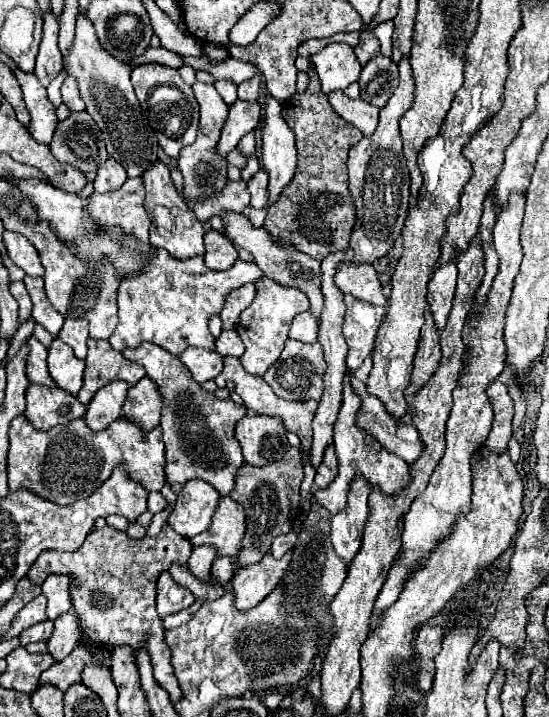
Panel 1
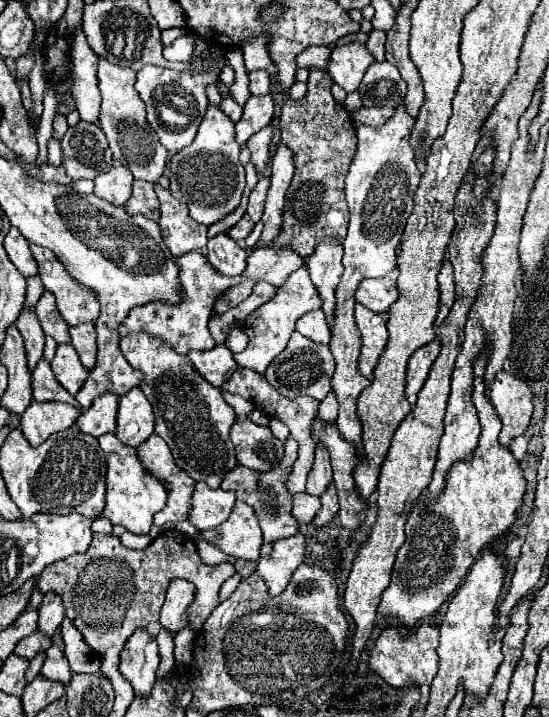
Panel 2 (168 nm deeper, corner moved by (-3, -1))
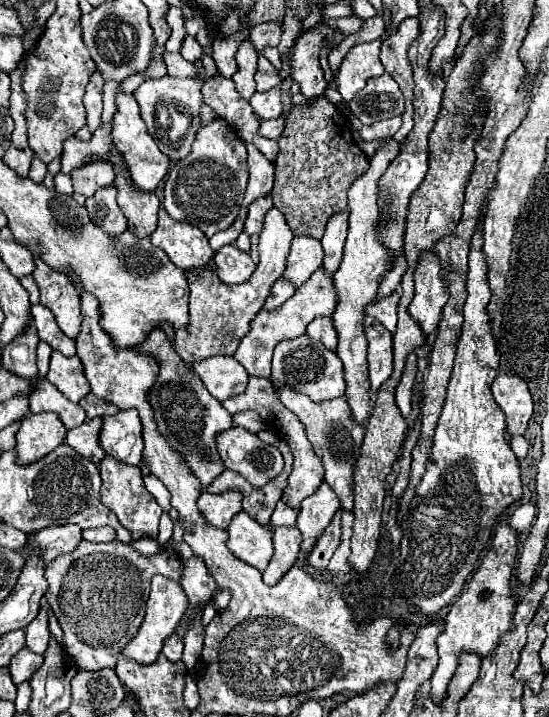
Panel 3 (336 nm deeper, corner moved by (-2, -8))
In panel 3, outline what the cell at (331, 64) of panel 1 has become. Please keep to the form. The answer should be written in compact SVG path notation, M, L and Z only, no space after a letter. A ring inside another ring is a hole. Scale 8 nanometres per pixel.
M382 40L358 44L342 60L336 80L344 102L350 102L364 88L368 78L380 76L384 72L384 66L378 58L380 46L382 46Z

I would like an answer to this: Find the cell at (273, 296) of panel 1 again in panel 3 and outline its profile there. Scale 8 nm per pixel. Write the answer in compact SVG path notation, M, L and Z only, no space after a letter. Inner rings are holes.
M318 268L298 290L292 298L288 298L282 306L276 310L260 310L258 316L252 320L250 334L246 334L240 340L238 350L234 352L234 358L246 368L250 376L260 376L260 378L270 378L270 360L272 360L272 350L278 344L278 340L284 338L296 338L306 332L306 326L318 318L318 316L332 316L336 308L336 288L334 288L334 278L328 274L324 268Z

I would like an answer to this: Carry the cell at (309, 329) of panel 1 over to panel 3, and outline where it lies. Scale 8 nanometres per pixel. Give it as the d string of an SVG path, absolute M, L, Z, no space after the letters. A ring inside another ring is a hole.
M314 318L312 324L308 326L306 334L318 342L322 342L326 348L330 350L336 350L336 344L338 344L338 336L336 336L336 330L334 330L334 324L330 318Z

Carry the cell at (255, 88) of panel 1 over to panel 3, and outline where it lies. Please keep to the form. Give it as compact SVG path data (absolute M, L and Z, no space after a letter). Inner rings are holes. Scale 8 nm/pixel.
M258 56L258 72L256 72L256 86L258 86L258 92L266 92L274 86L280 84L280 76L278 76L278 70L270 64L268 58L264 56Z

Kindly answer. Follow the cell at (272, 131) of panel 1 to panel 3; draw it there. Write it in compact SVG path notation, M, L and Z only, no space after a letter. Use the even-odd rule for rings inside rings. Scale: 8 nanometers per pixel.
M272 208L266 214L264 230L260 234L260 244L258 244L260 262L250 280L246 280L242 284L224 284L216 276L214 262L208 262L206 268L188 274L190 324L186 328L174 332L174 350L186 364L192 364L196 360L204 360L210 356L218 356L218 354L232 356L236 352L240 340L250 332L250 320L264 306L264 302L272 290L272 284L286 270L286 258L290 252L292 238L294 238L294 234L290 232L282 212L278 208Z

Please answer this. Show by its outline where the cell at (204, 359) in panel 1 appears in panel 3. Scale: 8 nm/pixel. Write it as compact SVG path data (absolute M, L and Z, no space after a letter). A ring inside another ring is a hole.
M212 356L192 364L194 372L202 378L204 386L220 402L242 394L248 386L248 372L232 356Z

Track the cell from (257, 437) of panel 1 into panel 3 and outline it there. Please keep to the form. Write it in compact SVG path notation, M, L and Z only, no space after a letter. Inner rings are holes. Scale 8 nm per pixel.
M234 426L220 432L216 444L224 466L244 476L254 488L262 488L284 468L280 450L272 444L264 444L256 434L244 428Z

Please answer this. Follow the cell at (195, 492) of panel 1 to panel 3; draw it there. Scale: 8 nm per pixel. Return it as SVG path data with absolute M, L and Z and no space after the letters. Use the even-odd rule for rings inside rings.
M232 490L232 492L222 492L222 494L210 494L202 492L198 498L198 508L208 520L208 524L226 530L230 520L242 510L240 506L242 494Z

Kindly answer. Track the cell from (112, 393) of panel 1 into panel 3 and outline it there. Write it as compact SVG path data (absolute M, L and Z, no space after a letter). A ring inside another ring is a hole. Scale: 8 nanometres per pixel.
M84 420L80 426L68 430L66 444L72 446L80 456L90 458L94 464L102 462L104 452L98 448L98 428L102 426L102 420Z

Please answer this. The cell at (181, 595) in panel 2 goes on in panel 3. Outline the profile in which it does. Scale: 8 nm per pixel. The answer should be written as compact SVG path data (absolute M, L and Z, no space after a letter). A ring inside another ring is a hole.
M172 634L172 636L166 640L166 644L164 644L164 648L162 648L162 654L164 654L170 662L178 662L178 660L182 658L182 650L184 650L182 638L180 638L178 634Z

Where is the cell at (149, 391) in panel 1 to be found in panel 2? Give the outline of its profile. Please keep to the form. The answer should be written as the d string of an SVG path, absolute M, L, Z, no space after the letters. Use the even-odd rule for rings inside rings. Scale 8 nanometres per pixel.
M133 387L129 393L125 393L119 399L115 435L123 443L131 447L139 447L143 441L151 437L153 427L155 427L155 417L151 403L147 401L147 397L139 387Z

